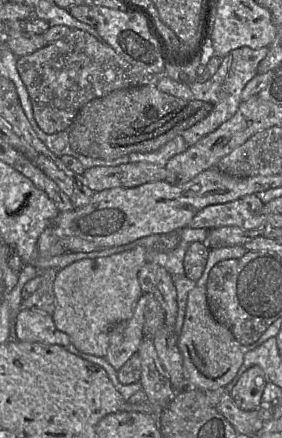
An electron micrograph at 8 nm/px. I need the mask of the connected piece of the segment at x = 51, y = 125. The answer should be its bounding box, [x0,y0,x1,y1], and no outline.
[16,29,165,134]

